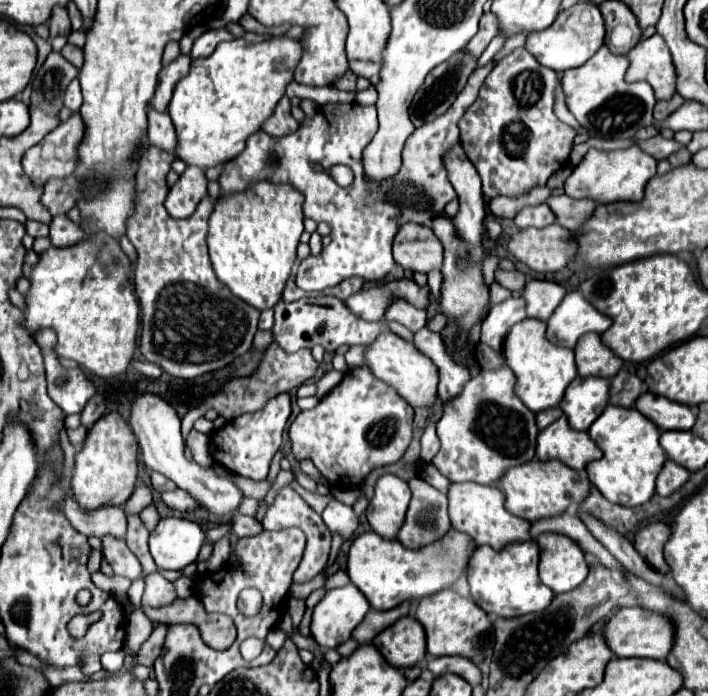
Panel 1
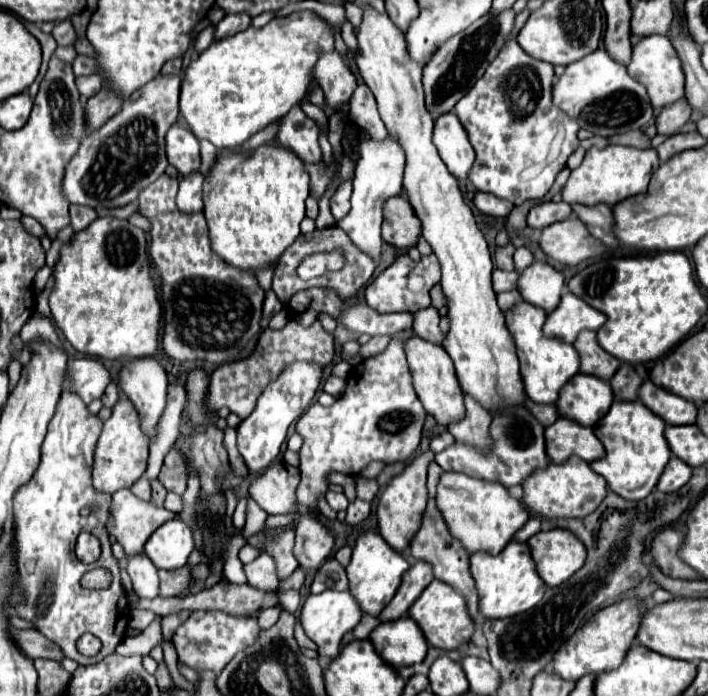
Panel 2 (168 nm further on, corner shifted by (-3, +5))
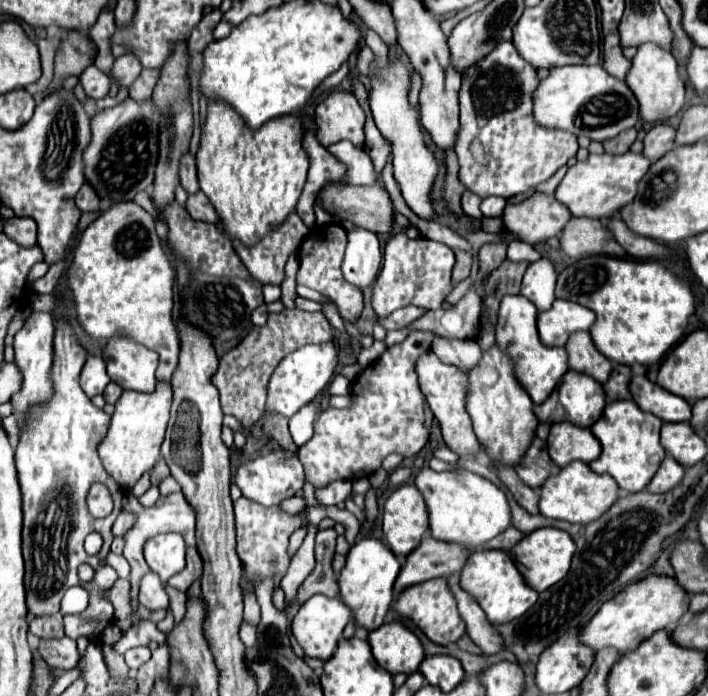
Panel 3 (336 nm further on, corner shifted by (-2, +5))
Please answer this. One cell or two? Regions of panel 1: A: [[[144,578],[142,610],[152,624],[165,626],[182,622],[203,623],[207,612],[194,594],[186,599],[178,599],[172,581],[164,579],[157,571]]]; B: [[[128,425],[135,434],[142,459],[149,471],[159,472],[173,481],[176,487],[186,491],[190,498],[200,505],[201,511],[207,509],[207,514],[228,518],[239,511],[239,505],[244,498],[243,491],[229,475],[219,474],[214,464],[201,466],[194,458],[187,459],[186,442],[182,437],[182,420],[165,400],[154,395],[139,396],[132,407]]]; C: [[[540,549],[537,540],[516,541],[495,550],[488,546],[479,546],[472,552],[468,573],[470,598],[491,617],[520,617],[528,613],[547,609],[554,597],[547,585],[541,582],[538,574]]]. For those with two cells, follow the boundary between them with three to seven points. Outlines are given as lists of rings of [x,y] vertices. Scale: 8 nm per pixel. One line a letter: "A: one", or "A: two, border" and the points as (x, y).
A: two, border (176, 598), (163, 606), (143, 607)
B: one
C: one

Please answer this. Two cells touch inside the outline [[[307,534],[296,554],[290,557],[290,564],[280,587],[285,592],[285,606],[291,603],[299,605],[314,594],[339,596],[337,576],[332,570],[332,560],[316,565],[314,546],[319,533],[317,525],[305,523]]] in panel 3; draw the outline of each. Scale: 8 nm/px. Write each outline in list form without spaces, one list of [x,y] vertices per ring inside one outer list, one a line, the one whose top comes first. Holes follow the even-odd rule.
[[[305,523],[305,525],[307,534],[296,554],[290,557],[289,567],[280,583],[280,587],[285,592],[286,607],[293,603],[299,587],[301,587],[307,576],[311,574],[311,571],[315,569],[316,565],[314,546],[319,528],[317,525],[309,523]]]
[[[332,560],[323,562],[321,566],[315,565],[315,569],[299,587],[293,602],[301,605],[314,594],[324,594],[330,597],[339,596],[337,576],[332,570]]]

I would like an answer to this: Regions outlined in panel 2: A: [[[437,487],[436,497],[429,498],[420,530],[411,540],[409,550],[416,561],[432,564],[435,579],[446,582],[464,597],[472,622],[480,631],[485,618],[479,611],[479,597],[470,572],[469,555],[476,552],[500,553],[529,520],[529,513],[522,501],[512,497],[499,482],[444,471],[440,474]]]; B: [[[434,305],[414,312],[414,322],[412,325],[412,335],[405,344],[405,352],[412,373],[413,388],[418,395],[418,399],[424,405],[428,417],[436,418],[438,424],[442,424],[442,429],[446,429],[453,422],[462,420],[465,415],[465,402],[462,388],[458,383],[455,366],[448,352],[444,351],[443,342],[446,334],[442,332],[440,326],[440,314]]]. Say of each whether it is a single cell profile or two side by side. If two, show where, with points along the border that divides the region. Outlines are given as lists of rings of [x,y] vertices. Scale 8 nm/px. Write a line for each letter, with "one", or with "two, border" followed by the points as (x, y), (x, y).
A: two, border (435, 498), (435, 505), (448, 531), (468, 555)
B: two, border (414, 335), (428, 341), (442, 346)

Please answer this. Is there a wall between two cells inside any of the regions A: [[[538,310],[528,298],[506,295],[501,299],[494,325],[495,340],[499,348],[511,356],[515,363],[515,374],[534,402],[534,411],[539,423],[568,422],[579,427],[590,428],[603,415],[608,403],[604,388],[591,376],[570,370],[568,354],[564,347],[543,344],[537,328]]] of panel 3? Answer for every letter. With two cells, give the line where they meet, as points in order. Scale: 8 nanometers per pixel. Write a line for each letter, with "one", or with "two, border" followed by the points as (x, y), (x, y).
A: two, border (569, 370), (560, 377), (547, 398), (534, 405)

